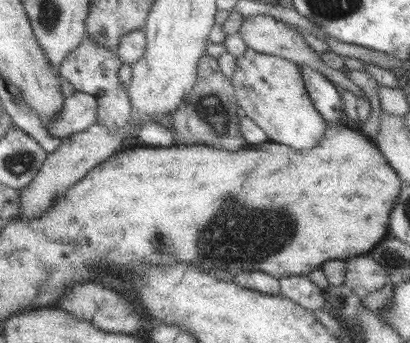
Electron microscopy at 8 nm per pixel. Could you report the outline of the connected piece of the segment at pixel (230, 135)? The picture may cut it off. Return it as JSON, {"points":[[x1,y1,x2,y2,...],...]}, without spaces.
{"points":[[206,53,200,57,197,64,198,79,182,98,180,105,167,117,165,123,173,133,175,145,208,146,238,151,246,144,239,132,240,117,236,115,238,105,232,83,220,72,217,60]]}

